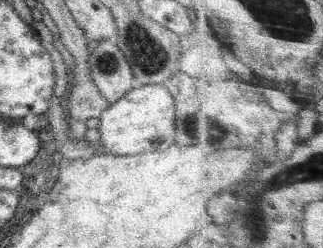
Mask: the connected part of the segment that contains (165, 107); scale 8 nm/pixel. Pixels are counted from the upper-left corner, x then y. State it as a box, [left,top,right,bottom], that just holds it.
[99,84,174,155]

